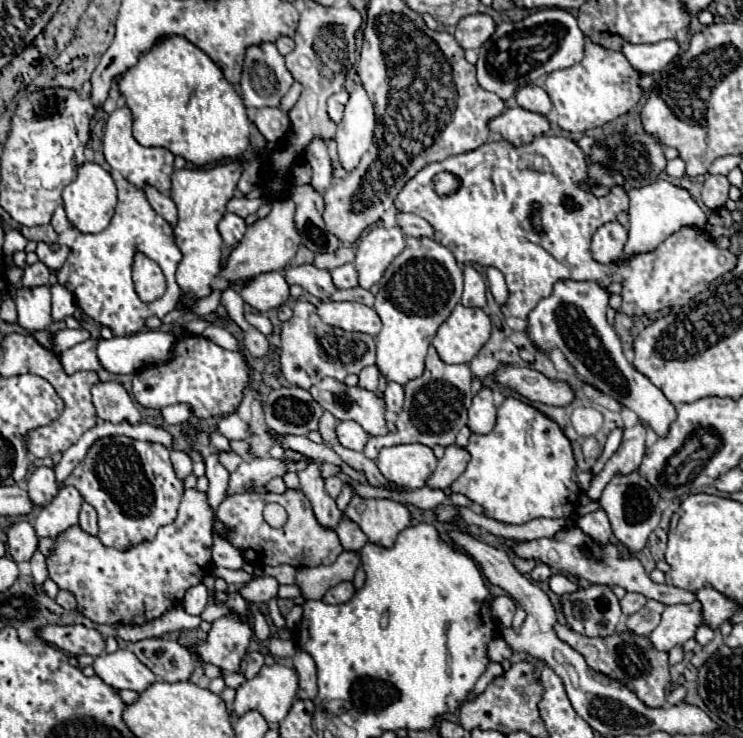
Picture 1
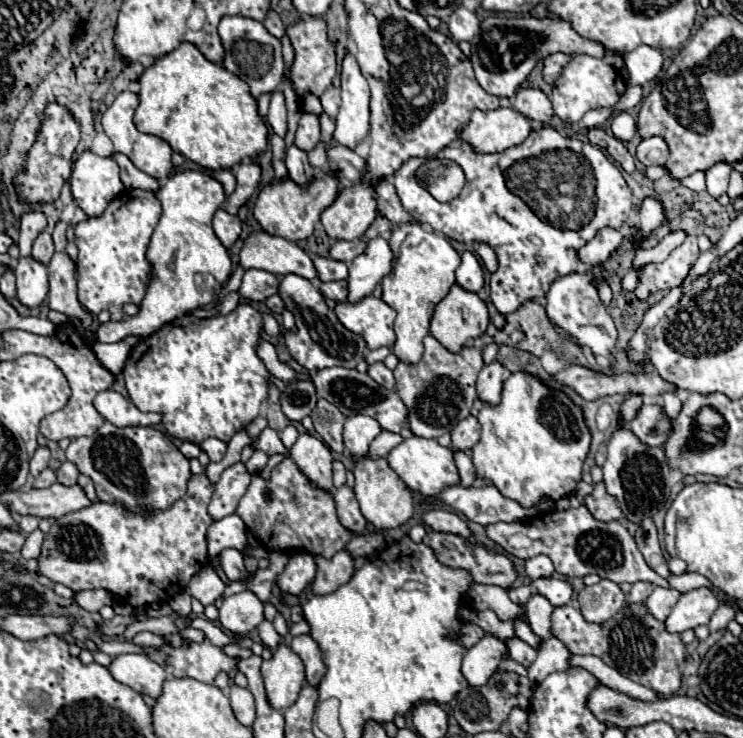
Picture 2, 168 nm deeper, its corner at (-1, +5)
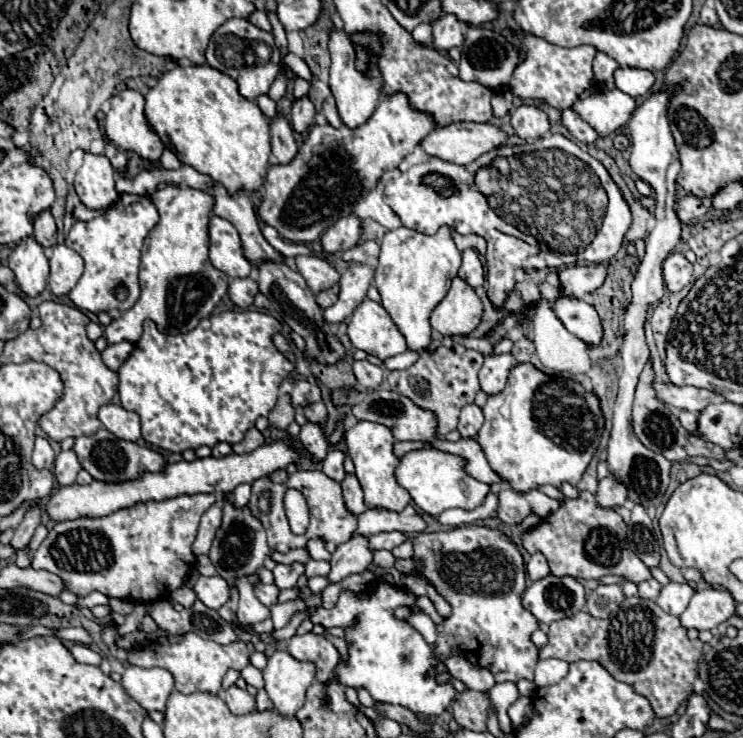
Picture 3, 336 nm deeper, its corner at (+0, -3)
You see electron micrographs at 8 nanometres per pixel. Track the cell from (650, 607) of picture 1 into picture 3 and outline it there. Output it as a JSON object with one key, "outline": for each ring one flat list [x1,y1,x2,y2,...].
{"outline":[[669,582,667,586,661,588,661,592,659,592,655,602,663,612,667,612,671,616,679,616,687,608,687,604,689,604,693,594,695,594,695,590,687,582,685,584]]}

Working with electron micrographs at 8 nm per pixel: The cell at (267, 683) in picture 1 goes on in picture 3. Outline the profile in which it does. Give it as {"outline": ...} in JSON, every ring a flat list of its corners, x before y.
{"outline":[[277,650,263,670,265,690,283,716,295,716,305,702,305,692,315,680,311,662,297,662,287,650]]}

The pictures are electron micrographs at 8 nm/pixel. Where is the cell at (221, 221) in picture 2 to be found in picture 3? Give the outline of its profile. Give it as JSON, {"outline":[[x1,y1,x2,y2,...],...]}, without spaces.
{"outline":[[211,216,209,222,209,258,215,268,231,278,247,278,253,274,251,264,243,258,235,226,219,216]]}

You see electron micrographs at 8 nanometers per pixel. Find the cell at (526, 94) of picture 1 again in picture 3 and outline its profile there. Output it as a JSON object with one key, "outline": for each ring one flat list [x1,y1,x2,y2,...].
{"outline":[[523,104,511,112,511,124,515,128,515,134,525,140,537,138,549,132,547,114,541,108,529,106,529,104]]}

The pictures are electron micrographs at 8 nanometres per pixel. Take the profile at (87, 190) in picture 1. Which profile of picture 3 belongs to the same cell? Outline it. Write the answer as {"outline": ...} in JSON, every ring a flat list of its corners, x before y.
{"outline":[[85,154,83,166,75,176,75,190,79,200,89,210,105,210,117,198,115,190,115,170,105,156]]}

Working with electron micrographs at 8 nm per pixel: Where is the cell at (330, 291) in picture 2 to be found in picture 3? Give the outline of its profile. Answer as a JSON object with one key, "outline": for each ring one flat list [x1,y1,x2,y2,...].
{"outline":[[333,286,333,288,323,290,323,292,317,294,317,304,321,308,329,308,329,306,333,306,337,302,337,296,339,296,339,286]]}

